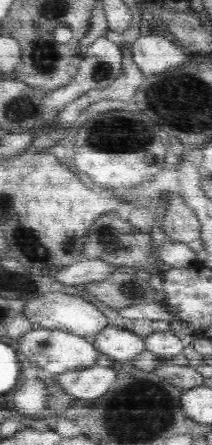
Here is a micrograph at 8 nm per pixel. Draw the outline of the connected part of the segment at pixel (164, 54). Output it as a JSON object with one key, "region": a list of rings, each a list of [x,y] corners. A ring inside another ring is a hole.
{"region":[[[151,30],[132,43],[132,58],[143,76],[161,74],[187,59],[187,51],[173,40]]]}

